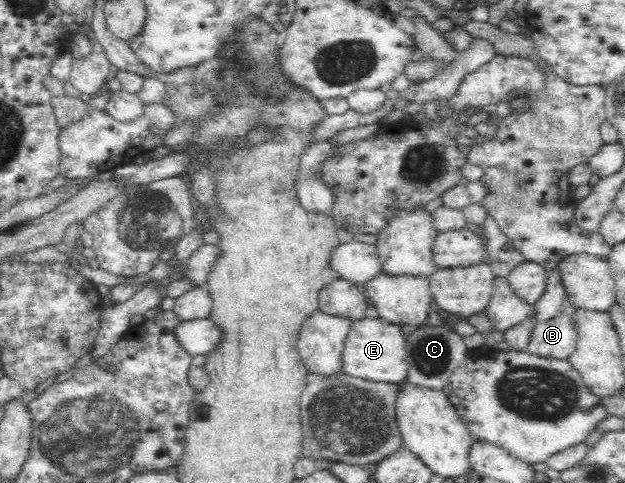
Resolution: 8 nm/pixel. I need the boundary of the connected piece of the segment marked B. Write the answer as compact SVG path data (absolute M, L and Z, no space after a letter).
M555 269L553 272L547 273L544 294L532 305L531 319L533 320L533 325L526 351L541 357L567 359L572 354L577 341L577 332L572 322L576 308L570 304L563 286L560 284L560 279L555 273Z

